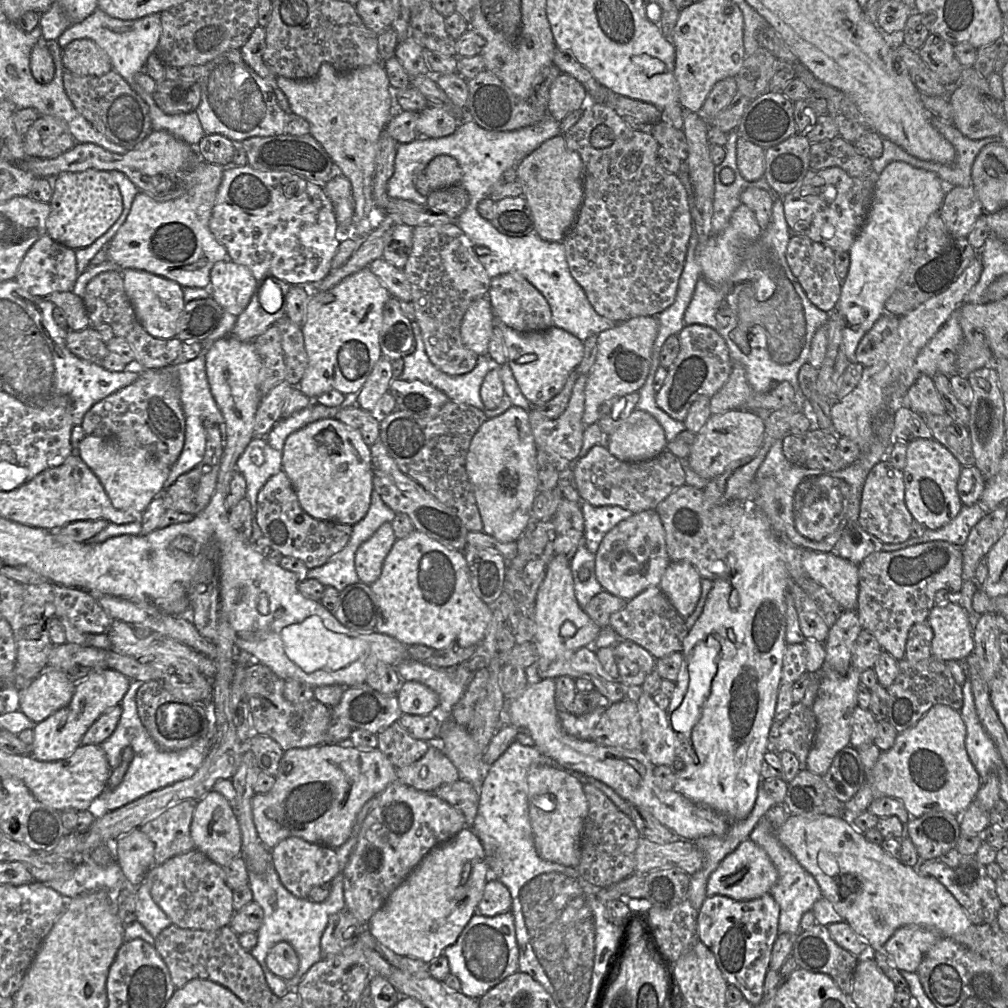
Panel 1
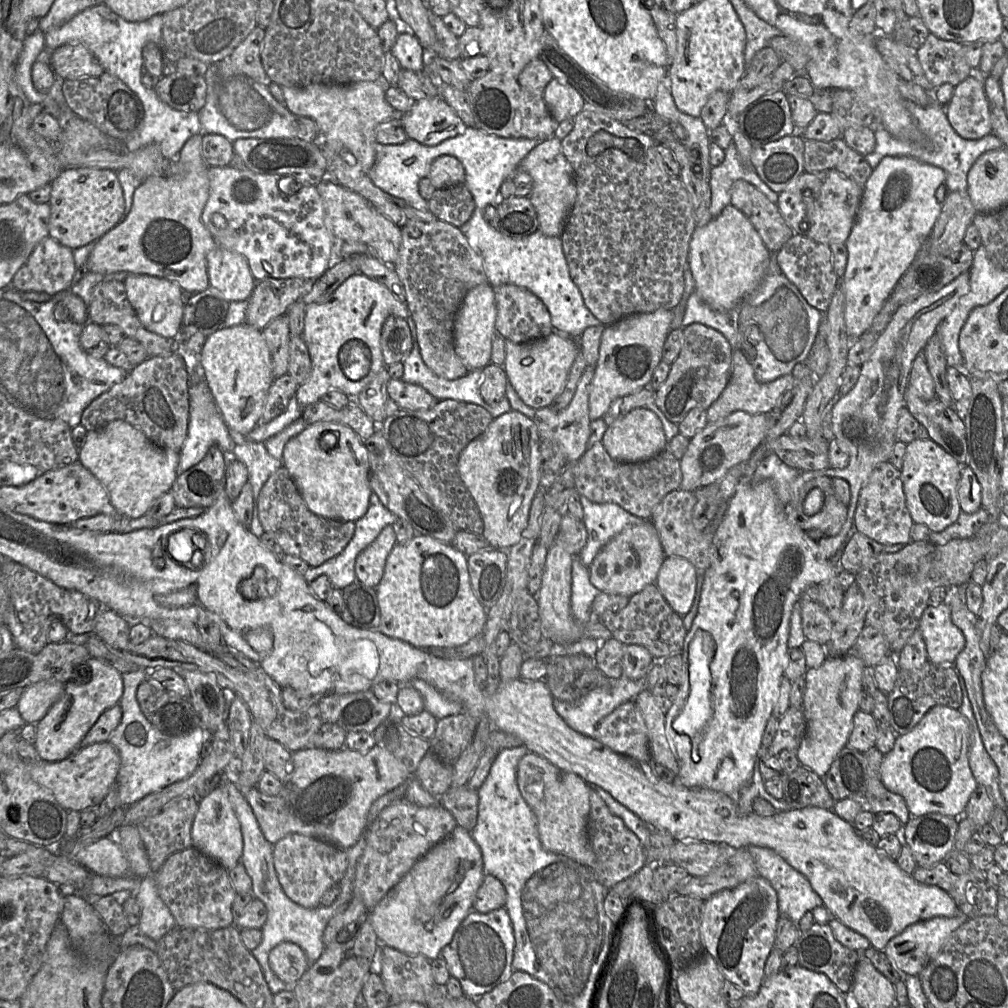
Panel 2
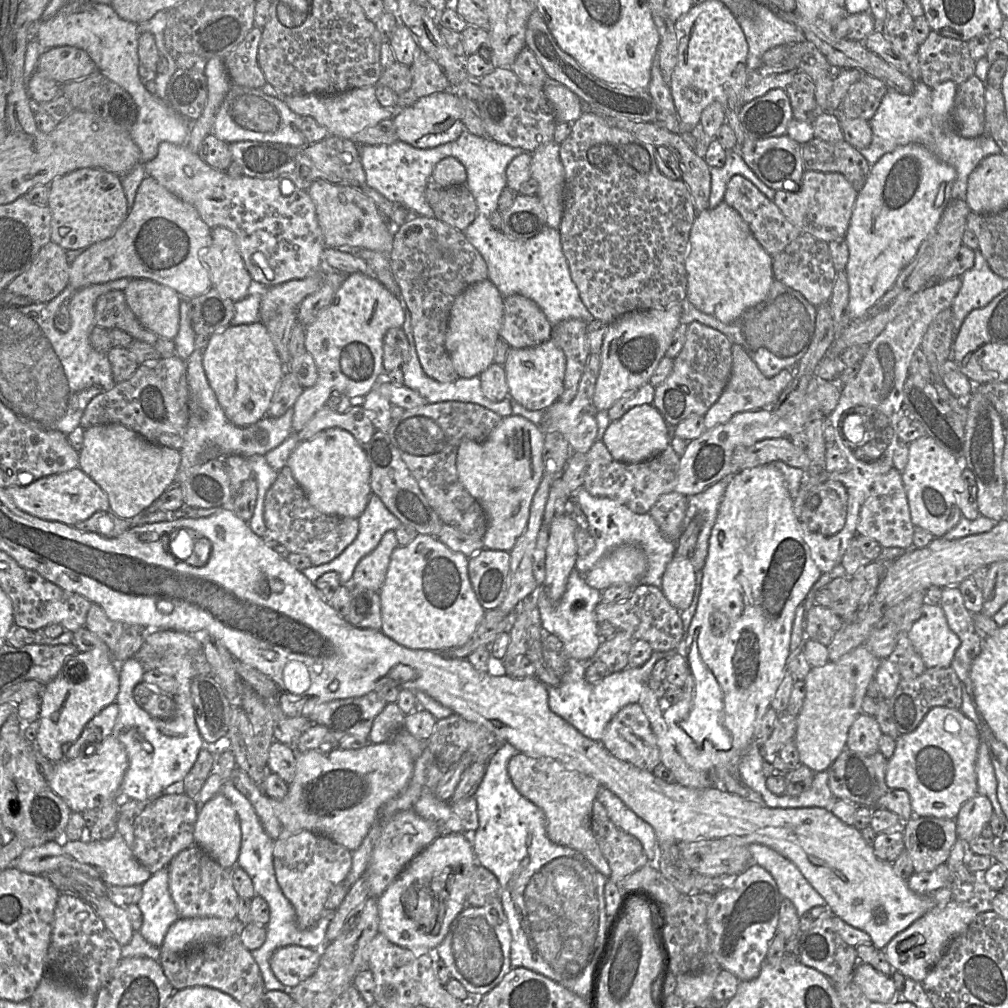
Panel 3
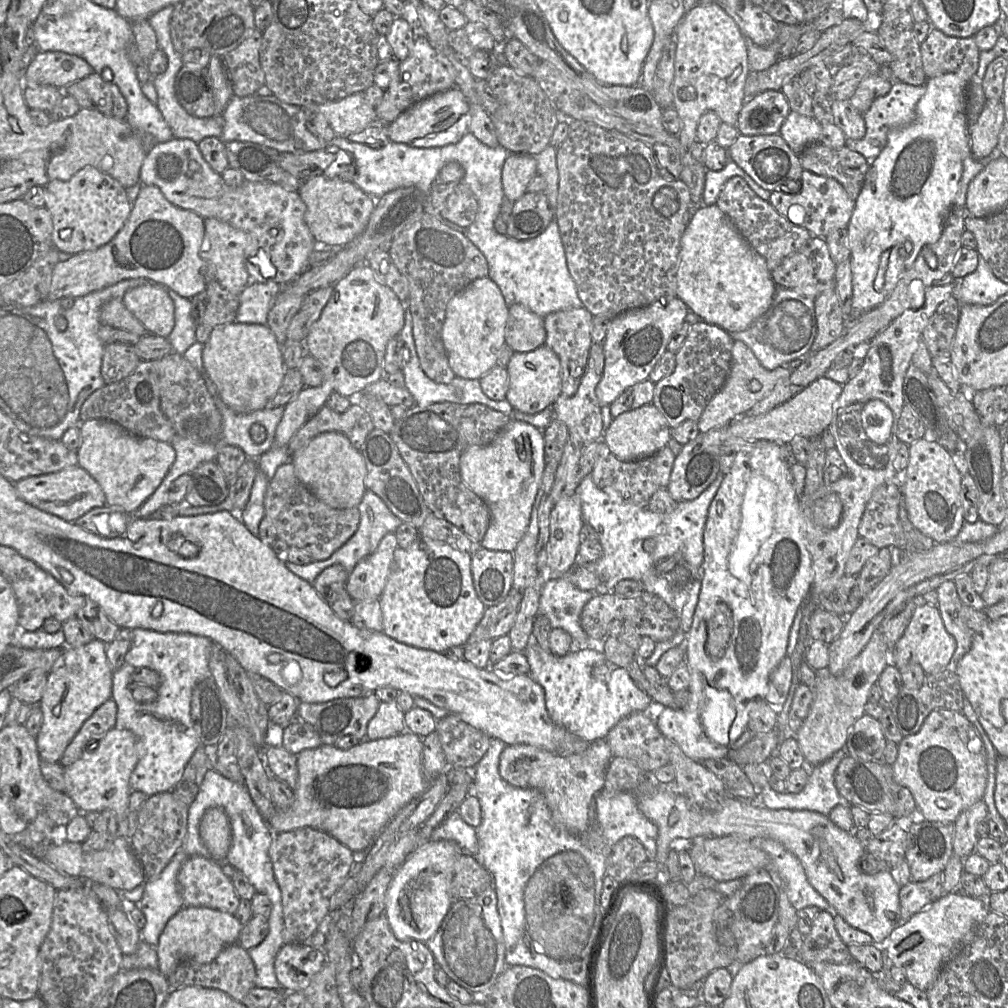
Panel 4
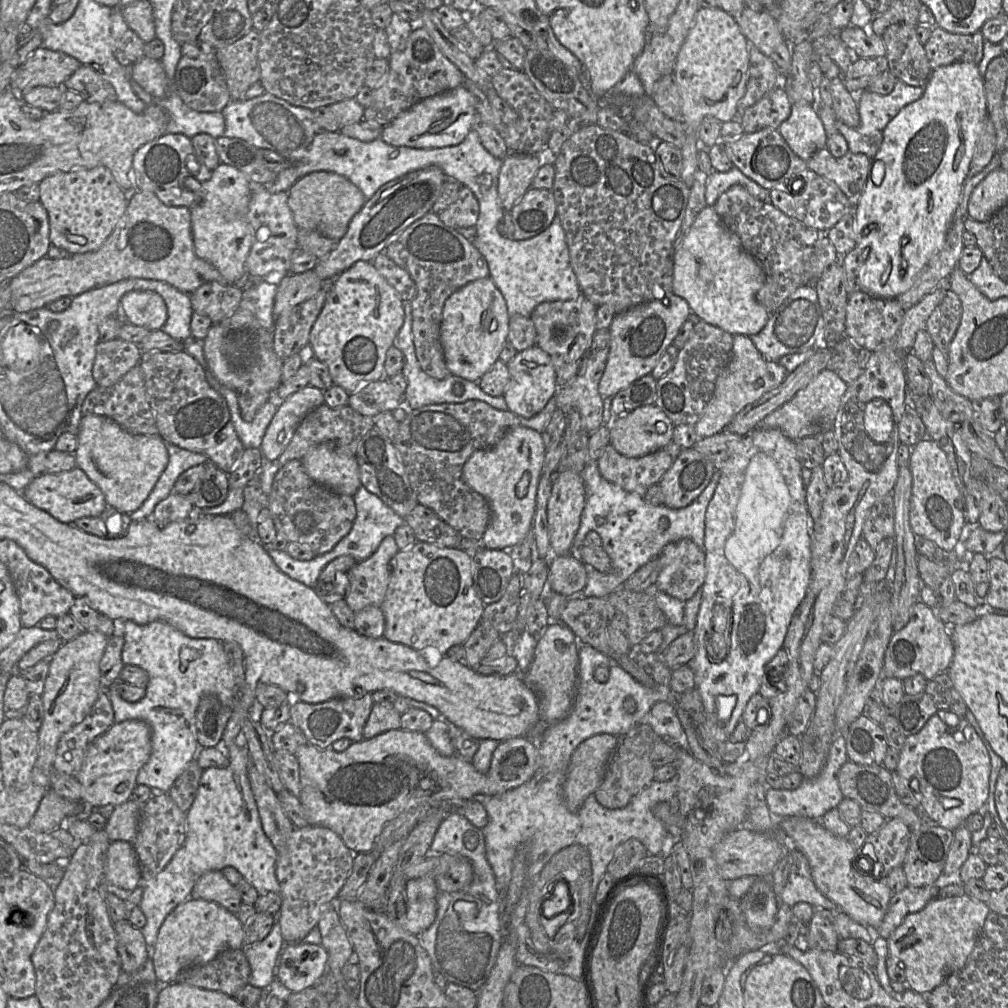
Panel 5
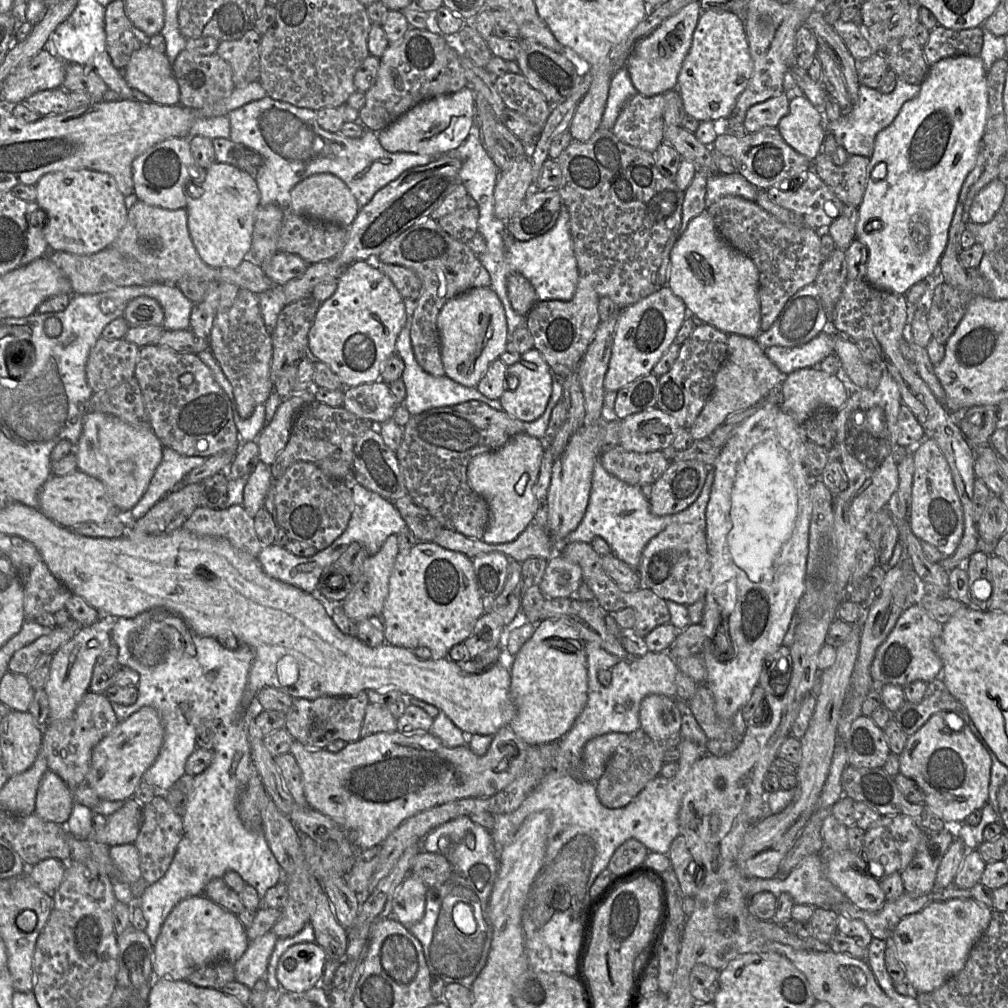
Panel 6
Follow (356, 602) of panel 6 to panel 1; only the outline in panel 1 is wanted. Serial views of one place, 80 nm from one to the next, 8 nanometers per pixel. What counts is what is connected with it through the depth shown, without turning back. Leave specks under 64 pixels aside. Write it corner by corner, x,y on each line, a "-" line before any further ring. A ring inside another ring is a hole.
385,522
358,547
354,565
361,582
370,585
380,577
384,560
396,539
391,523

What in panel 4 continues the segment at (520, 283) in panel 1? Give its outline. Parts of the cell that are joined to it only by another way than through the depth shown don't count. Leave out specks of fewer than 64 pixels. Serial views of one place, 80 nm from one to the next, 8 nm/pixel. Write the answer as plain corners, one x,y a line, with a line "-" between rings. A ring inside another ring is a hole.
520,303
508,307
505,342
514,352
528,352
545,343
544,320

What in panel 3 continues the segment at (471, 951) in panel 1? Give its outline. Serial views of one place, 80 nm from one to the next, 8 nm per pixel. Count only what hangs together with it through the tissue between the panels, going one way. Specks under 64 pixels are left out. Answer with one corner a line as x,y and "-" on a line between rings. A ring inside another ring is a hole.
500,898
489,899
481,907
464,907
435,949
435,957
444,962
451,978
458,980
472,998
483,997
512,969
511,941
511,931

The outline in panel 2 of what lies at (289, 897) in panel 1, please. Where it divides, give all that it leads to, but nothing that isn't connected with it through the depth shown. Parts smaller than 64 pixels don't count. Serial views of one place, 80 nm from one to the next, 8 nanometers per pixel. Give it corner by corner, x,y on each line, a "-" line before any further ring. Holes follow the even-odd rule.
408,780
373,802
367,815
366,826
359,840
353,846
345,850
348,859
348,866
343,878
339,882
340,893
338,897
330,906
324,907
320,905
312,909
302,907
293,902
283,891
274,868
273,845
263,836
256,817
244,795
237,787
235,787
235,790
233,790
232,808
239,820
243,841
240,863
244,866
247,874
252,880
252,895
264,903
268,913
266,922
261,928
261,943
256,948
251,950
251,953
259,962
265,980
273,994
285,990
291,990
292,988
281,981
271,970
268,961
271,949
281,942
292,942
303,949
310,964
317,961
324,951
325,945
323,943
323,934
328,922
339,911
339,909
348,903
354,896
353,885
356,874
356,864
366,847
368,829
385,807
389,806
395,801
405,798
407,787

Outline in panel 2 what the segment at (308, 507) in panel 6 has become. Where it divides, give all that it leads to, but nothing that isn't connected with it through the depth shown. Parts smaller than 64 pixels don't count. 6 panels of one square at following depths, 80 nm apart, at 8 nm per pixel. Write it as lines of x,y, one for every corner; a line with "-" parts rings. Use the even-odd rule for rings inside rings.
280,467
265,482
258,497
258,517
264,532
273,536
282,555
291,555
317,567
337,556
355,531
355,521
328,519
312,513
285,467

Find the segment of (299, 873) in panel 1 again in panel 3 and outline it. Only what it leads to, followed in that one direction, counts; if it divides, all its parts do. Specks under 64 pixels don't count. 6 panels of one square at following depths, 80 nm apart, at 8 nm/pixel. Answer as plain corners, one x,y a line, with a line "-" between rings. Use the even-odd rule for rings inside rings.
304,830
274,841
273,865
282,892
295,909
297,927
304,930
323,916
331,891
348,876
352,851
327,836

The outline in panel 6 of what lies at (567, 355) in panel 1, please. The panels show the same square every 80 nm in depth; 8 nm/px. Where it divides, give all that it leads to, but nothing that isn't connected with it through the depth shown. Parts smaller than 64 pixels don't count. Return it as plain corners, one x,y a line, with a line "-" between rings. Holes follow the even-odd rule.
530,349
519,360
507,367
507,375
518,379
515,390
506,389
499,401
504,412
522,421
533,422
545,411
552,393
553,373
537,349

